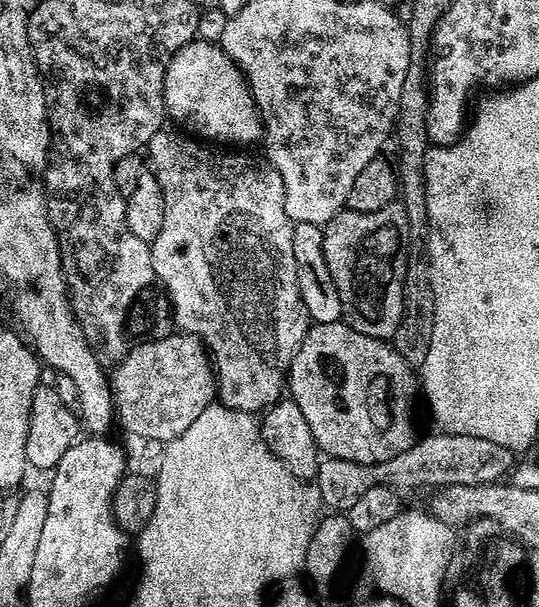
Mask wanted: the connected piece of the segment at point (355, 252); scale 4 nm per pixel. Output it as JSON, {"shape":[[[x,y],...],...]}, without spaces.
{"shape":[[[394,203],[379,211],[355,211],[346,207],[329,220],[324,231],[323,259],[327,259],[327,271],[331,271],[335,291],[339,291],[345,324],[363,335],[392,338],[404,314],[404,271],[408,261],[408,217],[404,206]]]}

